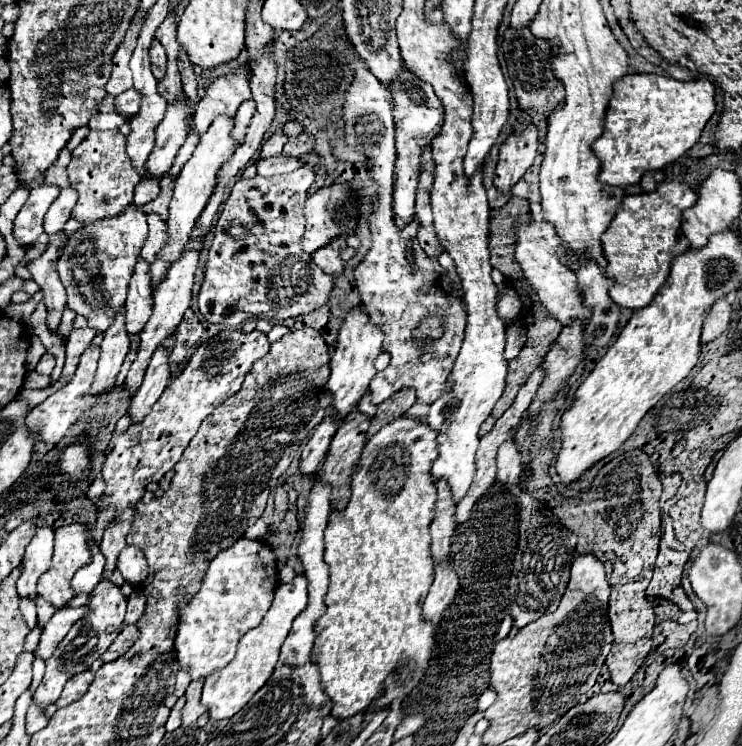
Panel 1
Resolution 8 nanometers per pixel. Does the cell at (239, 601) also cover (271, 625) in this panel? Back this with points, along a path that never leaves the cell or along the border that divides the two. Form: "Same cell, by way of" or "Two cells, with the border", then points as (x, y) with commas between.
Two cells, with the border (206, 676), (225, 668), (236, 657), (240, 640), (250, 630), (259, 626), (259, 623), (262, 622), (264, 616), (268, 613), (279, 583)

